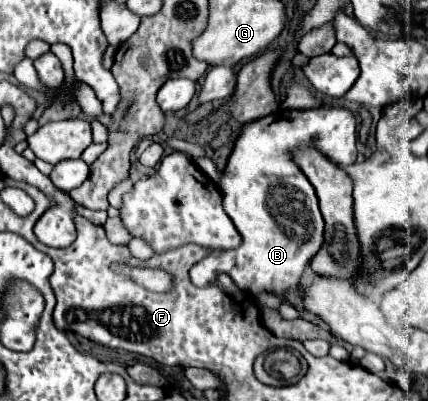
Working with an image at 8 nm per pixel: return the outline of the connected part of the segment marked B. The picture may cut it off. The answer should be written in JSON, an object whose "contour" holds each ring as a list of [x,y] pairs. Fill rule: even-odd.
{"contour":[[[311,109],[311,111],[279,111],[267,115],[259,121],[243,125],[243,133],[235,143],[235,149],[229,157],[227,169],[221,175],[219,189],[223,193],[223,205],[239,235],[243,237],[241,245],[235,249],[213,249],[205,259],[195,263],[193,281],[203,287],[215,281],[217,273],[227,273],[235,281],[235,285],[249,293],[275,293],[279,297],[287,297],[289,293],[299,293],[299,283],[305,267],[319,253],[323,245],[323,217],[317,205],[317,195],[313,185],[305,179],[305,175],[293,165],[289,151],[297,145],[313,143],[321,153],[329,153],[329,159],[339,165],[349,165],[357,157],[355,149],[355,117],[347,109]]]}

